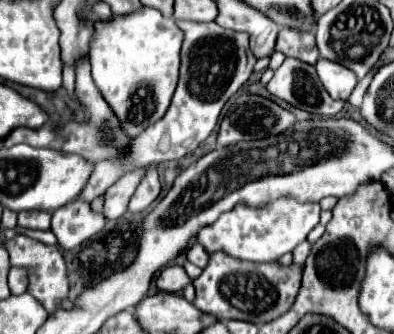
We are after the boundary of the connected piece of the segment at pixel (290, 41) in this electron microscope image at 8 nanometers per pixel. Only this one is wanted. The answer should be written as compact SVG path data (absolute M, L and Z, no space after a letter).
M280 30L276 50L280 50L284 56L296 58L306 64L318 62L318 50L314 42L312 32L300 32L300 30Z

